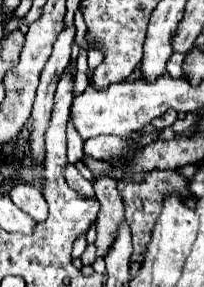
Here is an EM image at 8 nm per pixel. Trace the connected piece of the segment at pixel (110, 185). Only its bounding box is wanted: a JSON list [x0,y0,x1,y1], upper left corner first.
[94,175,124,255]

